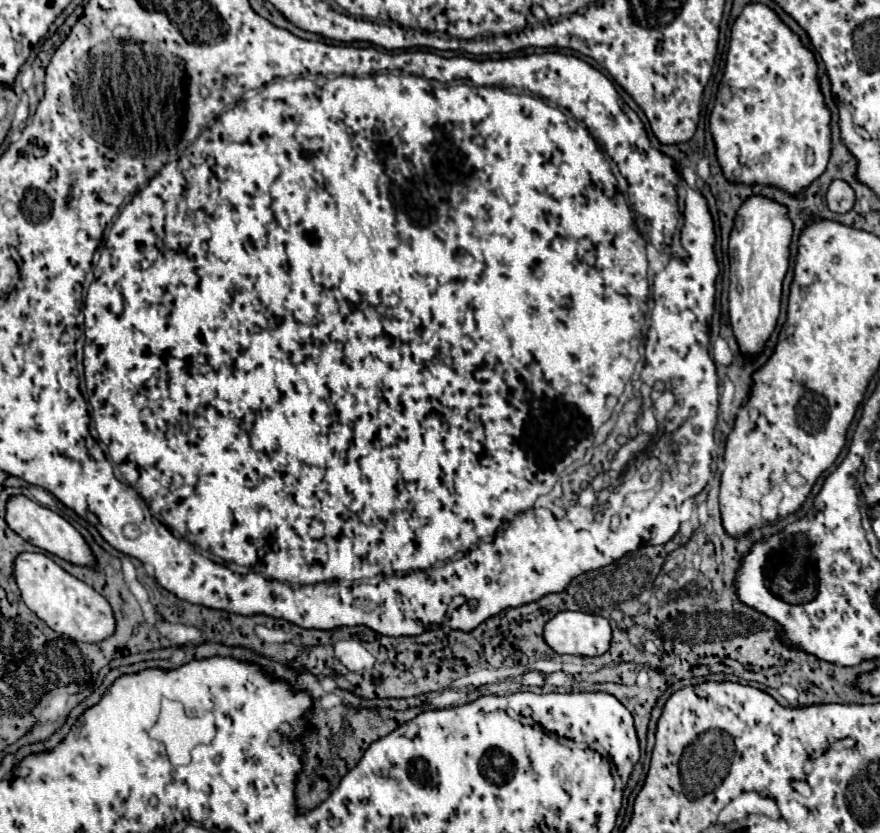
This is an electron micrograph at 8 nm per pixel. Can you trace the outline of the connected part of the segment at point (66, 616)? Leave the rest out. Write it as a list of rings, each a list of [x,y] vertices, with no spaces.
[[[32,552],[20,554],[16,558],[14,574],[26,606],[36,612],[38,618],[42,618],[54,632],[80,642],[100,642],[112,636],[112,632],[116,630],[116,618],[108,600],[100,596],[92,586],[62,570],[48,556]]]

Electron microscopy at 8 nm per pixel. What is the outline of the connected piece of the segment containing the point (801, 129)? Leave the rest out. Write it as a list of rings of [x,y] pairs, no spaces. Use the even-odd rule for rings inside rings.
[[[748,4],[742,10],[742,14],[736,18],[736,22],[732,26],[732,38],[730,38],[730,48],[728,48],[726,68],[724,68],[724,78],[722,78],[730,86],[732,98],[724,104],[722,104],[722,100],[716,100],[716,104],[712,108],[712,114],[710,114],[710,134],[712,134],[714,146],[716,146],[718,164],[720,164],[722,174],[724,174],[726,180],[734,180],[734,182],[746,184],[746,186],[756,186],[756,184],[776,186],[776,188],[780,188],[780,190],[784,190],[792,196],[802,196],[804,190],[816,178],[820,178],[824,174],[826,164],[828,164],[828,156],[830,156],[830,112],[824,106],[824,96],[822,96],[822,92],[818,88],[818,82],[816,82],[816,70],[818,70],[818,66],[814,62],[814,54],[802,46],[798,36],[792,34],[792,30],[788,26],[784,26],[784,22],[770,8],[766,8],[764,4]]]

